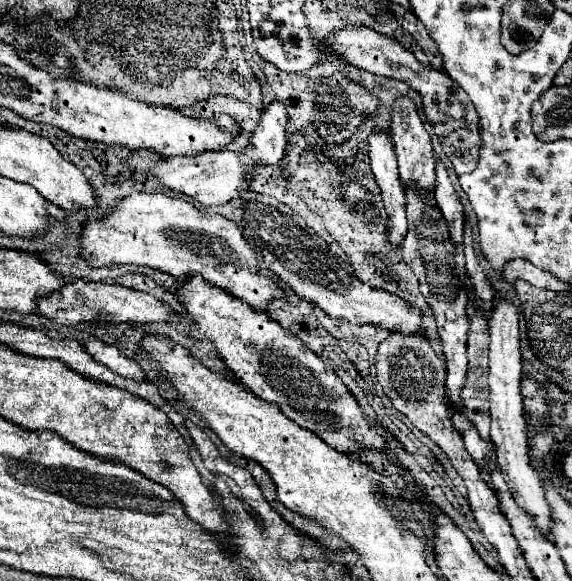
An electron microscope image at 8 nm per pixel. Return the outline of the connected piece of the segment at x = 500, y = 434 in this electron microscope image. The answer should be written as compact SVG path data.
M494 301L492 321L490 321L490 441L496 447L496 465L504 475L508 491L512 493L516 505L534 517L534 525L550 537L552 517L544 497L544 487L538 473L530 465L530 445L528 445L528 427L524 419L524 405L520 393L522 381L522 355L520 355L520 337L518 337L518 311L508 301Z

